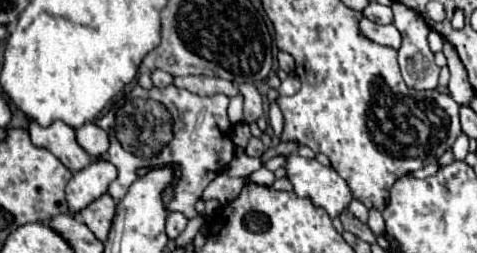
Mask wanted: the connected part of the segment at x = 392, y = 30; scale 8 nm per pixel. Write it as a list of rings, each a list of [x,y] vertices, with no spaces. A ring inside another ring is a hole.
[[[363,18],[361,20],[361,32],[365,32],[365,36],[369,36],[369,40],[373,40],[377,44],[383,44],[383,46],[389,46],[395,50],[401,48],[403,38],[401,38],[401,32],[393,24],[381,26],[381,24],[375,24],[375,22]]]

